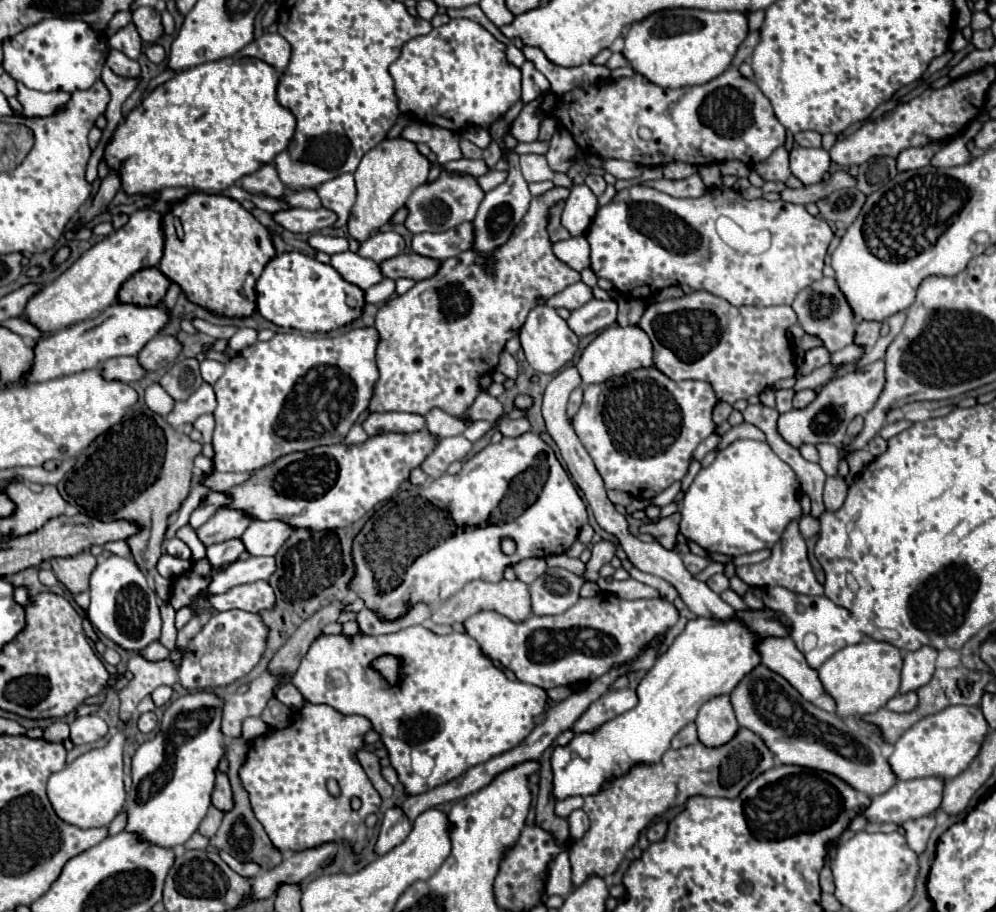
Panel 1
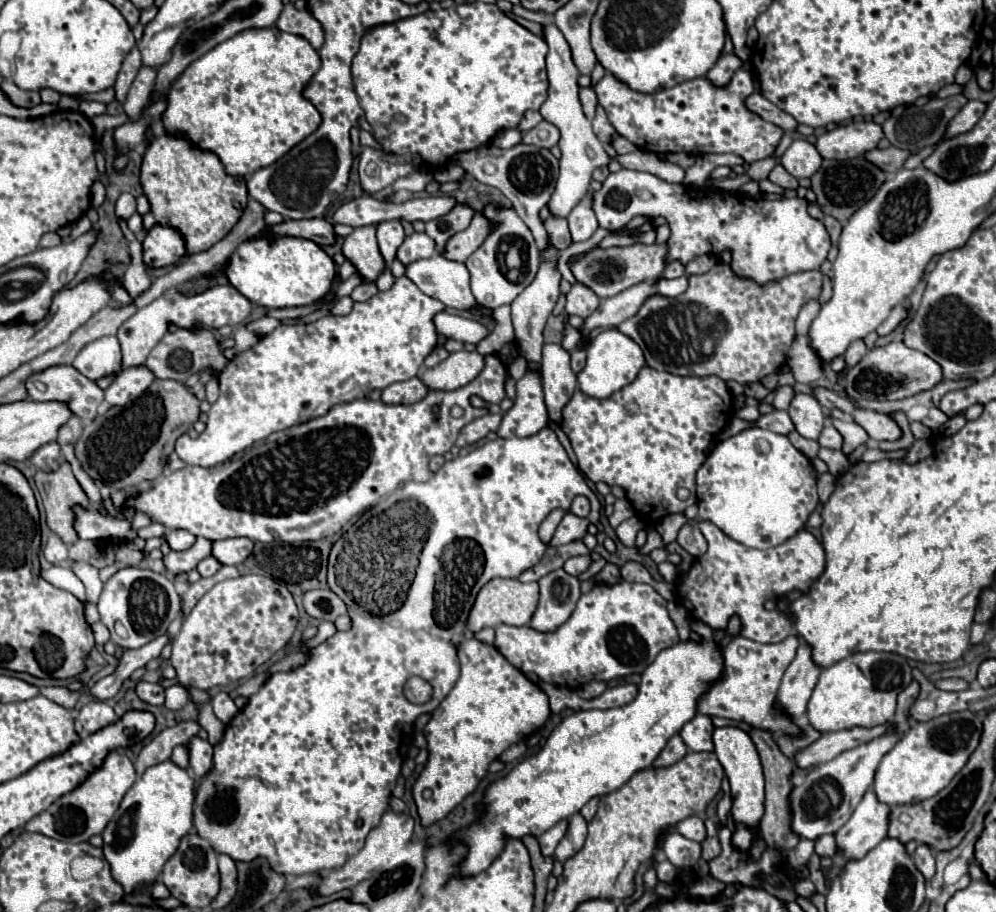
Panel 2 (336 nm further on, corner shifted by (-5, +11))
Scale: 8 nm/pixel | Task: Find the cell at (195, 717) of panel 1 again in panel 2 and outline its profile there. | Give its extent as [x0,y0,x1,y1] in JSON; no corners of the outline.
[103,760,195,892]

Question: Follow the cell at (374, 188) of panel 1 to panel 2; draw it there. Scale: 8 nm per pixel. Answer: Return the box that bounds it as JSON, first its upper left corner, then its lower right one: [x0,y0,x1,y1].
[343,226,385,282]

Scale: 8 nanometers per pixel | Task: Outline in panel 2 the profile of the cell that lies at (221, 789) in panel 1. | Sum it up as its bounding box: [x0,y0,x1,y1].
[189,736,213,780]

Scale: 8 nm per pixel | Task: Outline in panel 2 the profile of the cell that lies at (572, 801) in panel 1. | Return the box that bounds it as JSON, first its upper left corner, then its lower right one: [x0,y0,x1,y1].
[539,820,567,856]

